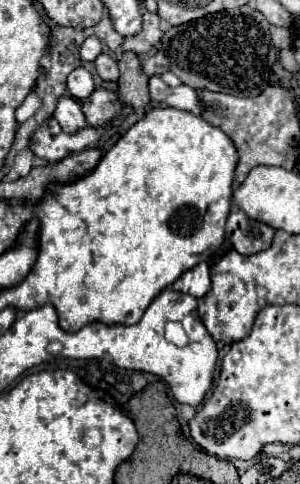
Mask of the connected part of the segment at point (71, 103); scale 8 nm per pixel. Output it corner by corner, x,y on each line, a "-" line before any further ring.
62,95
58,99
54,109
54,119
60,123
60,127
64,127
64,131
78,131
80,127
88,125
80,111
80,101
70,95

